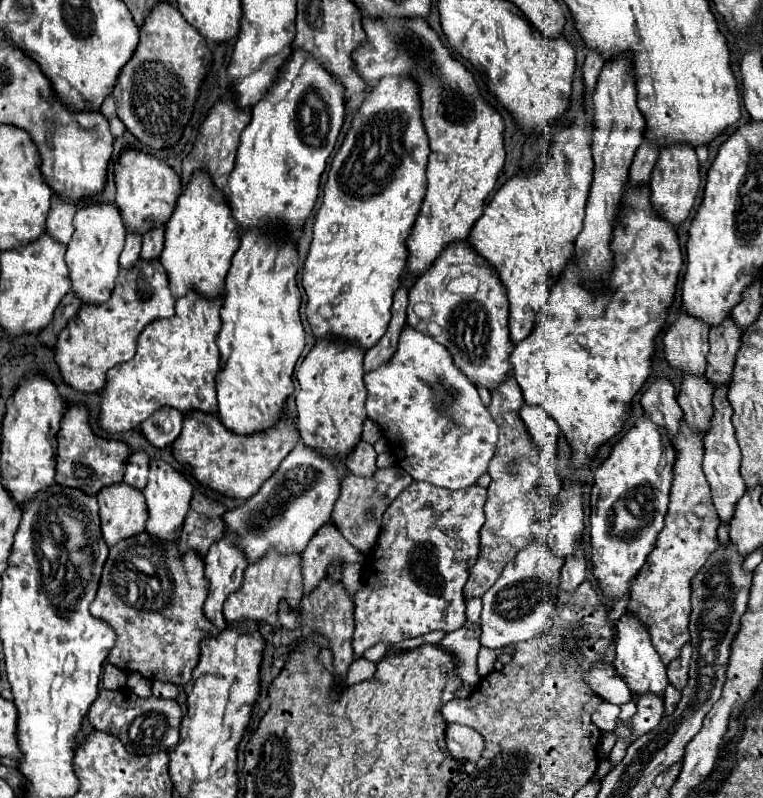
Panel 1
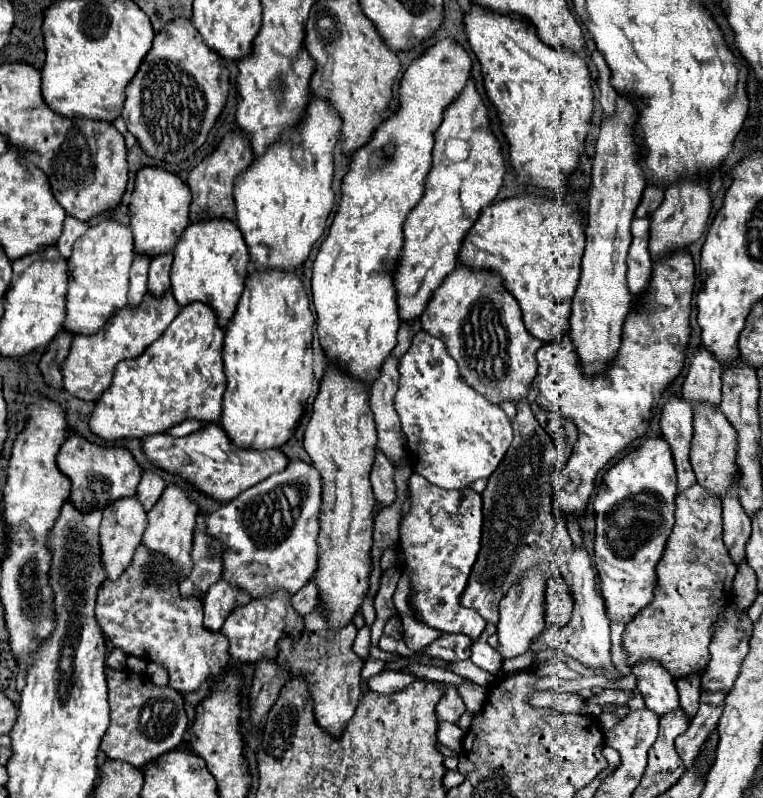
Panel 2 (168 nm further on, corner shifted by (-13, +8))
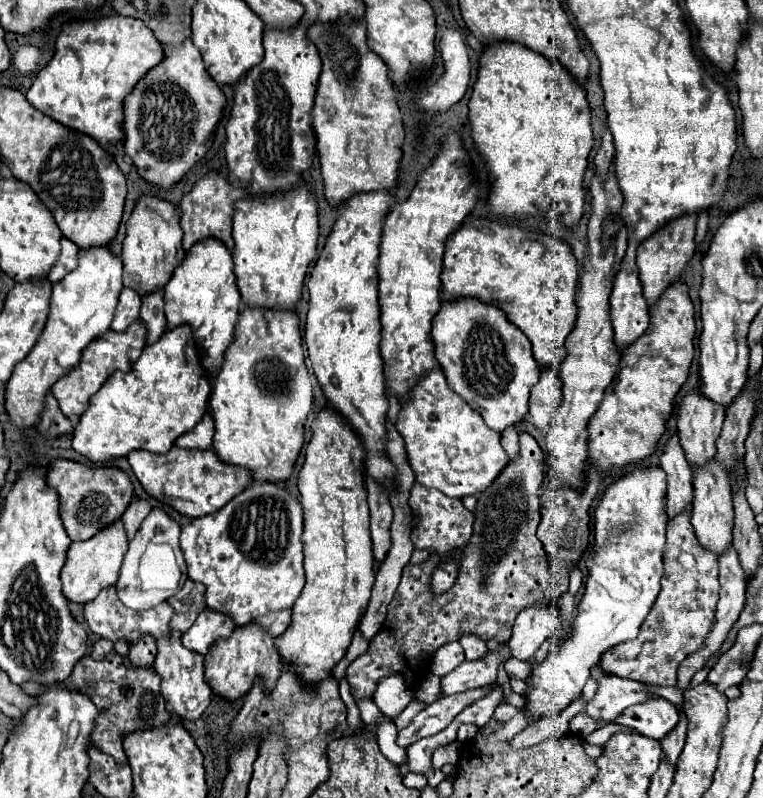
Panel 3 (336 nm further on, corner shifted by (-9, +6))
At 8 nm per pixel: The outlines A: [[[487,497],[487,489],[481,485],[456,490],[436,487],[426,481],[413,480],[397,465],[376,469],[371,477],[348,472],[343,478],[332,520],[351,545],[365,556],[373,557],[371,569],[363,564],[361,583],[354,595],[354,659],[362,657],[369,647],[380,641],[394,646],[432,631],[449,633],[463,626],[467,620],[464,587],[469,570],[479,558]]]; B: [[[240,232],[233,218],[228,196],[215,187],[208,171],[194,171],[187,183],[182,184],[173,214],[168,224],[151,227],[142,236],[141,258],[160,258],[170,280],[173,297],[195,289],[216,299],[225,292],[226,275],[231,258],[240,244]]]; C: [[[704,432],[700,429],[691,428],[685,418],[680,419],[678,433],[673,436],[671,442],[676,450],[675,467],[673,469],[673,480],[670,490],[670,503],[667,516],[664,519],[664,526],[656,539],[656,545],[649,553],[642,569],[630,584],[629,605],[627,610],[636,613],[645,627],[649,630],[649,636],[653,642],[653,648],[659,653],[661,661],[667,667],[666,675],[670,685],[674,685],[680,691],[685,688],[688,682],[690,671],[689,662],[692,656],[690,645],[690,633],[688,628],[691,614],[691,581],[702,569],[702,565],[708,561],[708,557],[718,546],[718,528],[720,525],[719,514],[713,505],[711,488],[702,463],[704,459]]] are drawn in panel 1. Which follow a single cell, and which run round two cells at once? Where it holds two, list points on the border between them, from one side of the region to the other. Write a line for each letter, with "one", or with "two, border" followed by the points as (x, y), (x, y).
A: two, border (413, 480), (382, 513), (379, 532), (370, 555)
B: two, border (164, 225), (163, 247), (159, 255), (160, 257)
C: two, border (689, 642), (679, 650), (678, 655), (665, 665)

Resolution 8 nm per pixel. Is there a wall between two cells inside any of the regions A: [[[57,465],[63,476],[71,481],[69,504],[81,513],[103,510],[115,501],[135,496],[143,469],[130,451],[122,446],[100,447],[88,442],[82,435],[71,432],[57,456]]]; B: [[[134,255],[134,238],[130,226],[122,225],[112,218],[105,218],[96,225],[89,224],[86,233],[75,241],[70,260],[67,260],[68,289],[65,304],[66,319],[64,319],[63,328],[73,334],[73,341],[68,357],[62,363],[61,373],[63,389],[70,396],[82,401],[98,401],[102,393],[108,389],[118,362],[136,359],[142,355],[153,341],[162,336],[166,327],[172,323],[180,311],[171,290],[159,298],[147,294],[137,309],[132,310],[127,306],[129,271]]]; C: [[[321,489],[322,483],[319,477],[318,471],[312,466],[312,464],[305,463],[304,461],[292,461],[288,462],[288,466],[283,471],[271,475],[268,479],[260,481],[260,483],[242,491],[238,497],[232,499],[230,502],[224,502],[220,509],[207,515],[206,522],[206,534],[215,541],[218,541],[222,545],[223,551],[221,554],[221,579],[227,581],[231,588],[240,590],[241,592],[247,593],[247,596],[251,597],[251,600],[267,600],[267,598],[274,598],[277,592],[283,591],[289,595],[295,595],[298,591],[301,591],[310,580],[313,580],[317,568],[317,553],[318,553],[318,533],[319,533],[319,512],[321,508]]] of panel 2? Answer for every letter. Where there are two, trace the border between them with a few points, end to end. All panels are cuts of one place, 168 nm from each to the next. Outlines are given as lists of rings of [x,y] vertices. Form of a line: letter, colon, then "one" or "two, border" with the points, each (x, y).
A: one
B: two, border (127, 306), (120, 308), (96, 332), (75, 334), (73, 336)
C: one

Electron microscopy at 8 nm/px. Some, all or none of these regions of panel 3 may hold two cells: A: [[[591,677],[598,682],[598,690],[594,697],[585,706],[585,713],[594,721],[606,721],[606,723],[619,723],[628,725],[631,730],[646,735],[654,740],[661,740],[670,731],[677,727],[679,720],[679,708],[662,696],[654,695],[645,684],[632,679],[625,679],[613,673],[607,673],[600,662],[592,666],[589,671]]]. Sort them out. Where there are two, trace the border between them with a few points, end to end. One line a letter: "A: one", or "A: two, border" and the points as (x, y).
A: two, border (653, 695), (641, 702), (628, 706), (615, 719), (615, 722)

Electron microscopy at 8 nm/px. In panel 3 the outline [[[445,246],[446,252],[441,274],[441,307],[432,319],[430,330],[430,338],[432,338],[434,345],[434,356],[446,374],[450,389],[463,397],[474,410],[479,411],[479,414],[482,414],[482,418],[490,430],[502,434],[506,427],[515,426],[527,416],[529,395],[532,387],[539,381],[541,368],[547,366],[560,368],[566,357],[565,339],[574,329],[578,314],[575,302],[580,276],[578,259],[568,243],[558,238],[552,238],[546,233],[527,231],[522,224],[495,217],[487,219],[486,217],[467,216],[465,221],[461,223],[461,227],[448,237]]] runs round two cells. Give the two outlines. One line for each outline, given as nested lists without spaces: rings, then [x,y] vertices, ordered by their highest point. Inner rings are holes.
[[[467,216],[461,227],[448,237],[441,274],[441,300],[457,297],[476,297],[481,301],[498,304],[509,321],[521,329],[530,340],[531,350],[541,368],[560,368],[566,357],[565,339],[574,329],[578,309],[575,297],[580,268],[570,245],[541,232],[527,231],[525,226],[499,218]]]
[[[467,296],[441,300],[441,307],[432,319],[430,338],[434,345],[434,356],[446,374],[448,386],[482,414],[490,430],[502,434],[506,427],[515,426],[525,419],[529,395],[539,381],[541,366],[536,362],[530,340],[508,320],[506,312],[498,304]]]

